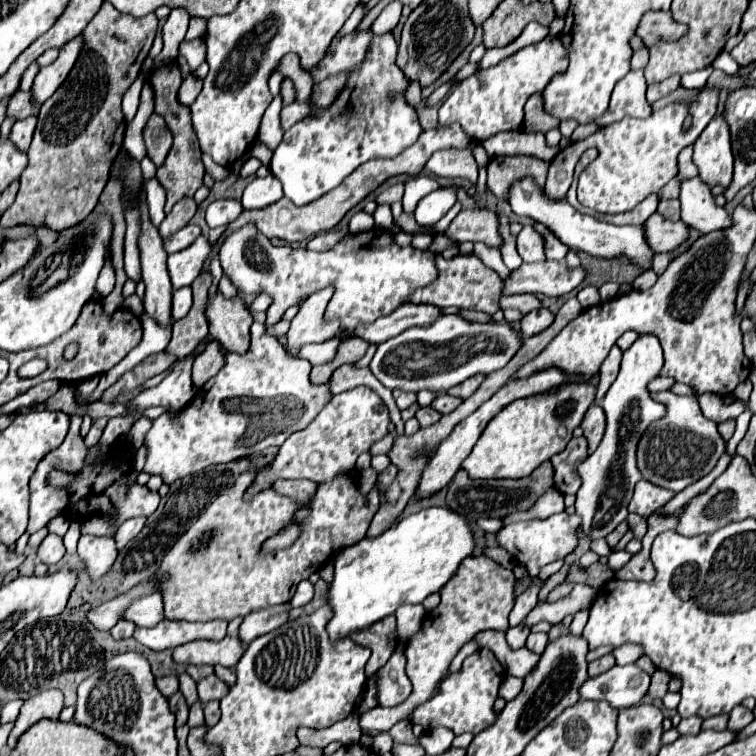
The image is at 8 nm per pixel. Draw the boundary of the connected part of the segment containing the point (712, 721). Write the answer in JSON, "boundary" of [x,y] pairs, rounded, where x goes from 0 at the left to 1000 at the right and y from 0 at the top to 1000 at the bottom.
{"boundary":[[[952,944],[937,951],[933,951],[929,956],[927,966],[944,964],[948,967],[955,967],[962,963],[964,946]]]}

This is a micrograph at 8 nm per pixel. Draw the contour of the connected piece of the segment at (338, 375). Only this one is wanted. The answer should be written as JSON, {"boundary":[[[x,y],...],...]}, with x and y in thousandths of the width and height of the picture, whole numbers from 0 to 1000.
{"boundary":[[[452,483],[447,485],[439,499],[437,499],[437,522],[444,522],[444,520],[452,520],[458,515],[466,515],[471,509],[484,509],[489,512],[492,517],[497,517],[505,530],[513,536],[516,541],[516,557],[524,562],[524,570],[526,575],[534,574],[534,557],[529,554],[529,541],[524,538],[521,533],[521,522],[516,515],[511,515],[508,509],[503,509],[495,496],[489,493],[487,485],[468,485],[468,483]]]}

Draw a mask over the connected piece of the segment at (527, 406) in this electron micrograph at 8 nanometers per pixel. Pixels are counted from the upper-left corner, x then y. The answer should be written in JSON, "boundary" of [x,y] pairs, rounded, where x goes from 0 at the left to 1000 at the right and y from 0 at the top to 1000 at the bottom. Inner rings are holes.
{"boundary":[[[741,509],[730,517],[712,520],[667,538],[638,570],[624,599],[614,607],[611,620],[622,634],[688,634],[701,628],[714,612],[746,597],[757,570],[770,560],[772,546],[786,533],[788,509]]]}

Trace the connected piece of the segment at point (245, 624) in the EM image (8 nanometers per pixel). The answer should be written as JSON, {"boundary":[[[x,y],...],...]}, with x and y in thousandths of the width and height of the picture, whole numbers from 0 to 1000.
{"boundary":[[[362,800],[362,803],[344,806],[344,808],[333,808],[328,816],[323,816],[317,827],[317,845],[323,856],[328,856],[328,851],[339,845],[341,840],[357,837],[368,832],[370,827],[376,827],[384,816],[384,806],[386,800]]]}

